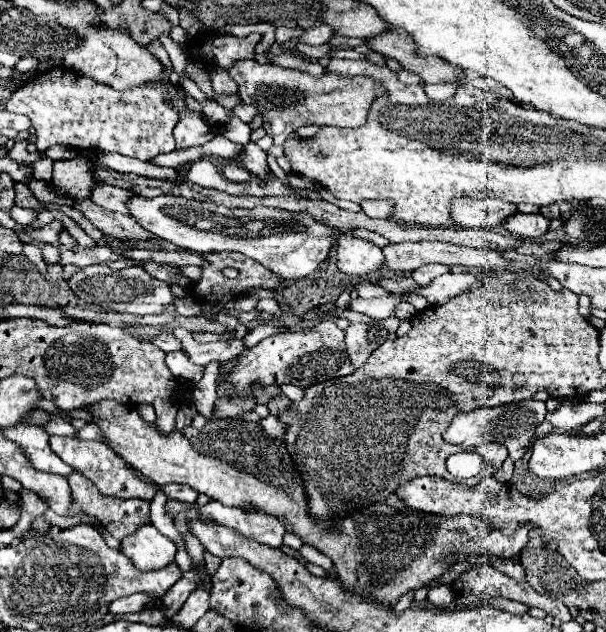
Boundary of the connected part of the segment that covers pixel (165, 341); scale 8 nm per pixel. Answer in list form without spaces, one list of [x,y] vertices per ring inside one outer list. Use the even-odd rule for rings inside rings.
[[[159,333],[159,335],[155,335],[153,339],[149,337],[149,341],[151,341],[153,345],[157,345],[159,349],[163,349],[165,353],[167,353],[167,351],[179,351],[179,347],[181,347],[179,341],[177,341],[171,333]]]

